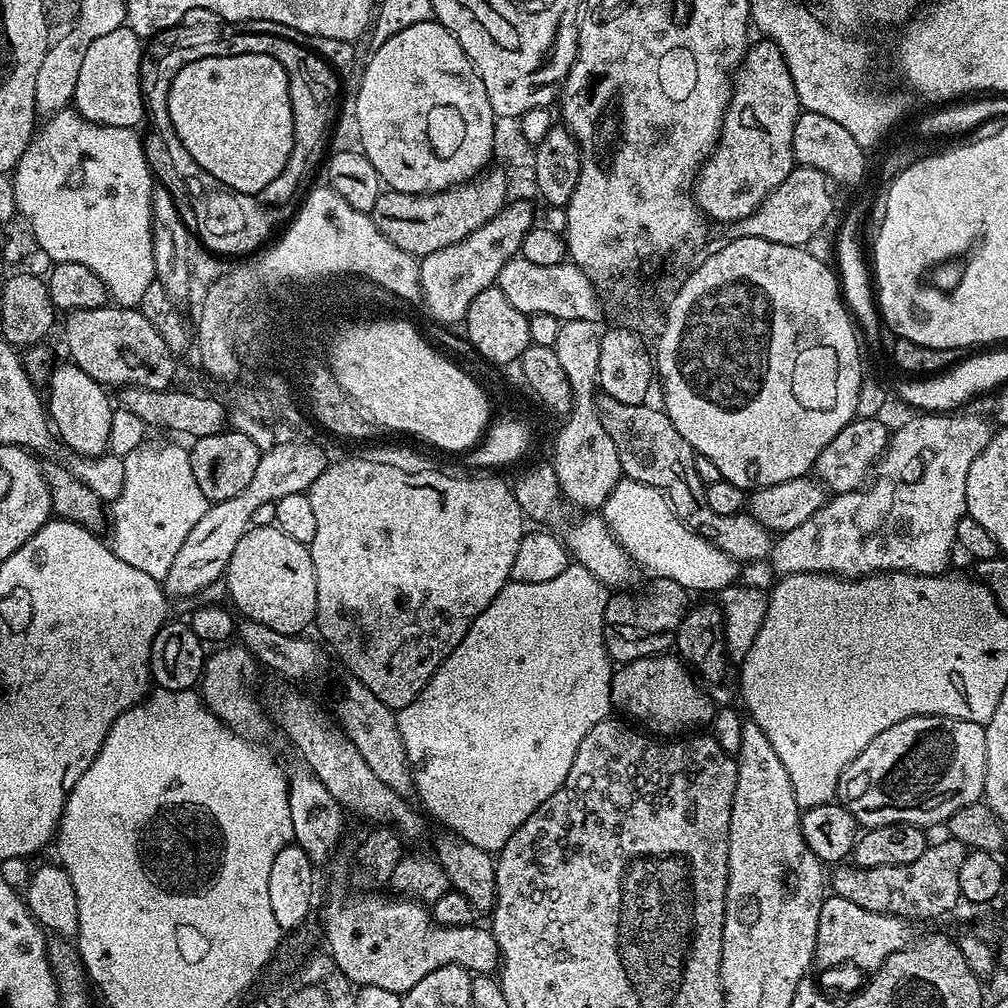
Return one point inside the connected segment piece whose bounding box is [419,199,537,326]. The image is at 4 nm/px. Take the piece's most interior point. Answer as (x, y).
(451, 278)

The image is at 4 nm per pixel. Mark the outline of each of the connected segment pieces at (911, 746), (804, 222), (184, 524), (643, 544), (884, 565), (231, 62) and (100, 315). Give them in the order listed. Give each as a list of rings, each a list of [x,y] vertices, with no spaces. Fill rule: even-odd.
[[[915,716],[890,726],[890,730],[882,730],[882,734],[878,734],[878,738],[874,738],[870,746],[866,746],[866,750],[862,750],[862,754],[858,754],[858,758],[854,758],[854,762],[850,762],[850,766],[846,766],[846,770],[840,776],[836,787],[839,803],[843,804],[846,810],[850,810],[850,814],[854,814],[857,825],[865,829],[891,824],[917,824],[920,828],[928,830],[931,829],[931,824],[943,825],[955,812],[962,810],[962,806],[981,803],[986,782],[986,734],[984,730],[985,725],[978,722],[966,722],[962,718],[950,718],[949,716]]]
[[[803,166],[793,167],[791,174],[762,201],[754,214],[727,225],[727,235],[732,238],[766,238],[766,242],[782,242],[782,246],[807,246],[815,235],[822,232],[828,217],[833,215],[831,190],[824,173]]]
[[[145,442],[140,444],[130,454],[124,456],[123,458],[123,470],[125,470],[125,477],[123,479],[123,488],[121,494],[118,498],[111,503],[109,511],[109,519],[112,518],[112,540],[110,539],[110,547],[116,556],[122,558],[124,562],[130,564],[130,566],[135,566],[138,570],[145,571],[152,578],[158,581],[163,581],[166,574],[170,570],[174,559],[188,536],[189,532],[192,531],[192,527],[200,521],[200,517],[203,516],[204,512],[208,510],[210,505],[209,500],[205,498],[202,494],[202,490],[198,487],[198,482],[195,481],[194,470],[190,467],[189,451],[184,447],[184,449],[178,444],[160,444],[158,442]]]
[[[621,478],[614,486],[610,498],[606,498],[602,515],[608,528],[616,536],[616,541],[626,550],[626,554],[632,559],[633,564],[644,568],[648,574],[674,574],[678,586],[687,588],[689,593],[713,592],[719,594],[724,588],[737,583],[736,568],[737,561],[733,560],[730,554],[718,550],[706,538],[696,536],[685,524],[672,513],[672,507],[666,502],[666,498],[658,490],[646,486],[637,480]]]
[[[912,415],[897,432],[895,429],[891,433],[888,451],[876,465],[871,483],[854,492],[833,495],[813,516],[806,518],[802,526],[794,526],[794,530],[783,533],[775,541],[770,565],[776,574],[822,572],[841,578],[859,578],[875,576],[878,572],[917,572],[919,576],[939,576],[949,571],[952,548],[957,547],[958,522],[968,511],[966,474],[970,474],[974,458],[978,458],[990,442],[994,428],[980,416]]]
[[[234,54],[233,56],[201,56],[178,72],[170,86],[169,114],[173,129],[177,132],[186,151],[233,192],[256,196],[278,174],[294,150],[294,126],[296,116],[292,112],[290,82],[282,62],[270,54]]]
[[[105,306],[102,308],[91,308],[90,310],[74,310],[67,313],[62,320],[62,328],[64,324],[64,340],[68,343],[68,352],[71,363],[76,364],[82,370],[86,370],[86,374],[90,374],[90,378],[94,378],[97,382],[105,386],[113,386],[112,384],[120,384],[119,386],[127,386],[129,388],[145,388],[146,390],[158,390],[159,392],[167,392],[173,387],[172,384],[176,380],[176,360],[177,353],[170,350],[170,346],[166,346],[166,342],[162,338],[162,334],[158,334],[158,330],[154,330],[154,326],[150,326],[150,318],[146,318],[141,314],[139,307],[121,308],[119,306]]]

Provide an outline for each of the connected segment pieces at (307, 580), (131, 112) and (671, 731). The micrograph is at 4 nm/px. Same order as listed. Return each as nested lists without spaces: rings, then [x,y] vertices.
[[[269,526],[248,529],[230,556],[227,572],[222,579],[228,584],[228,600],[236,603],[235,611],[245,620],[253,620],[278,631],[280,634],[298,636],[307,633],[316,619],[318,586],[314,578],[314,562],[309,545],[294,542],[290,534],[280,528]]]
[[[123,26],[97,38],[86,49],[83,57],[83,65],[79,68],[77,89],[74,90],[72,100],[75,111],[80,117],[102,126],[114,126],[115,128],[136,128],[145,119],[146,111],[143,95],[139,86],[139,64],[142,51],[141,37],[134,34],[130,27]]]
[[[675,654],[638,658],[629,664],[620,664],[612,674],[613,709],[617,713],[629,712],[633,716],[631,719],[641,720],[649,733],[659,734],[664,738],[699,729],[696,727],[703,720],[704,723],[711,721],[716,715],[717,705],[712,705],[711,698],[703,690],[705,691],[694,679],[688,665]]]

